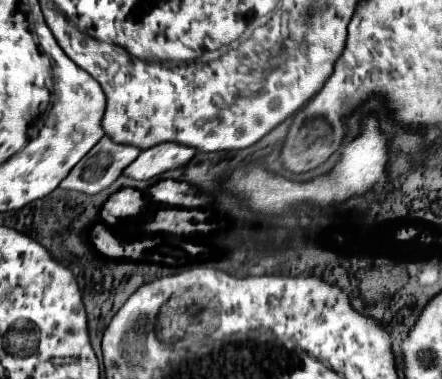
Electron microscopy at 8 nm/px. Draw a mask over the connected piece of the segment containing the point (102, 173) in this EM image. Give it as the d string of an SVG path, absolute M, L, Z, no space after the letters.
M103 136L95 148L87 152L81 162L61 182L63 190L77 190L83 194L99 194L109 188L121 172L141 154L141 150L125 144L115 144L109 136Z

